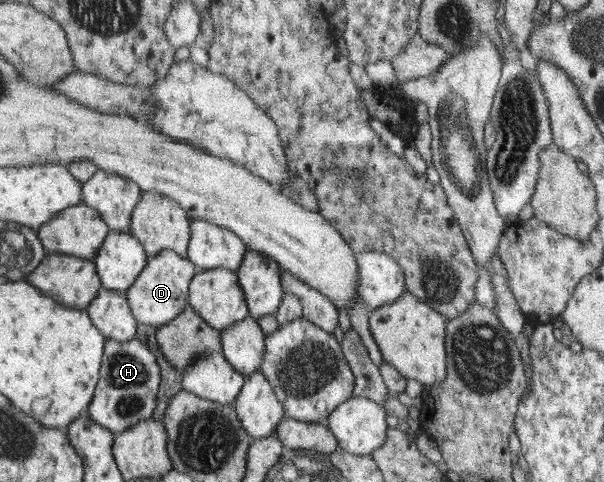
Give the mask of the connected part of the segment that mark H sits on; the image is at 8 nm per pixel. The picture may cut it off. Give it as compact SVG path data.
M142 339L129 342L109 340L102 364L102 375L87 415L114 434L122 434L143 420L152 417L157 407L161 369L153 351Z

